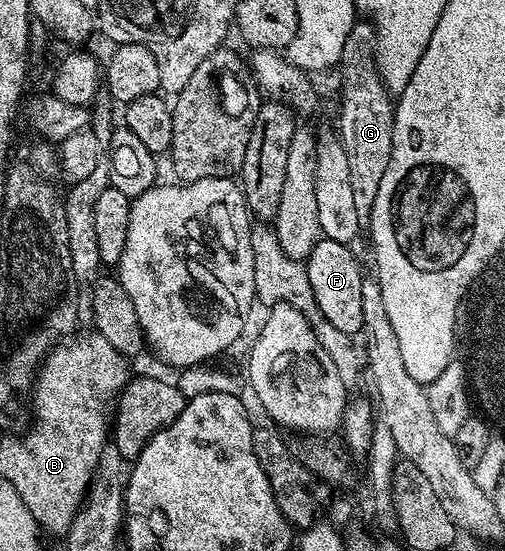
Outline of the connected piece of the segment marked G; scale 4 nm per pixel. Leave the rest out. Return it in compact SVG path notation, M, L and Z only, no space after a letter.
M367 20L356 21L349 36L345 36L345 48L337 67L339 78L343 81L343 91L339 94L337 133L345 148L345 156L349 156L353 201L357 220L363 228L370 227L373 200L377 200L377 188L381 188L385 168L389 168L395 123L392 95L387 93L379 69L375 67L375 44L375 27Z

